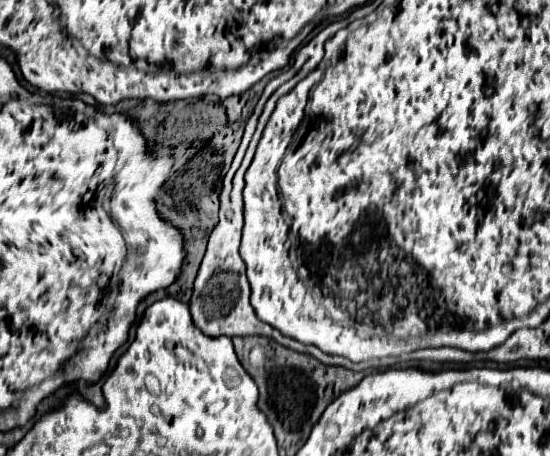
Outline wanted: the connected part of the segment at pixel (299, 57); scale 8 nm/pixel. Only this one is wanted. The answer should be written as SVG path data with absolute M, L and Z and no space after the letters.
M348 17L341 18L333 23L330 23L319 34L312 38L309 42L301 47L294 55L294 63L291 67L302 67L297 74L281 85L274 94L274 109L279 98L290 92L308 73L316 68L324 58L324 44L326 40L334 36L340 29L345 28L349 24Z

